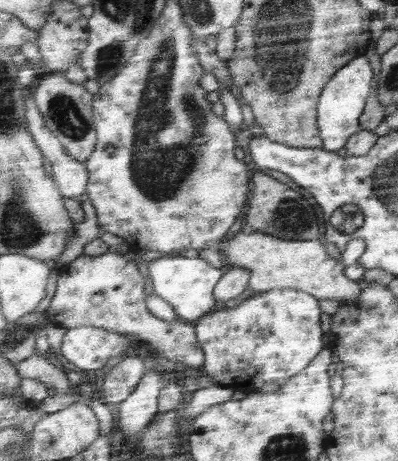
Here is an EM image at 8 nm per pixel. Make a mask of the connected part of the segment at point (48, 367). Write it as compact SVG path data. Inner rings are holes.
M34 354L17 363L17 369L21 372L21 377L25 379L38 379L47 387L54 387L54 391L59 393L69 393L72 385L67 379L66 373L50 364L47 358Z

